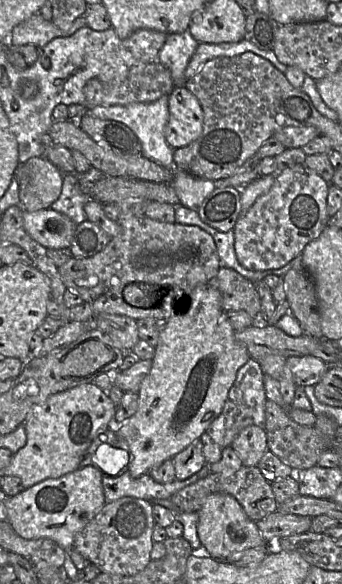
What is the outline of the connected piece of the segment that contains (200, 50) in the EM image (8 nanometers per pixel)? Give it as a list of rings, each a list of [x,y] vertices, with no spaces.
[[[245,39],[236,43],[199,43],[186,67],[186,81],[194,77],[208,61],[214,58],[233,57],[245,52],[254,53],[270,61],[283,74],[287,70],[288,66],[278,60],[273,50],[262,50]]]

